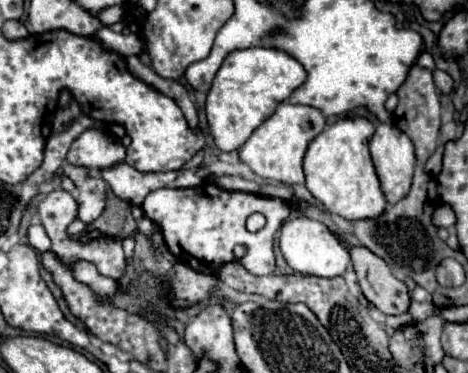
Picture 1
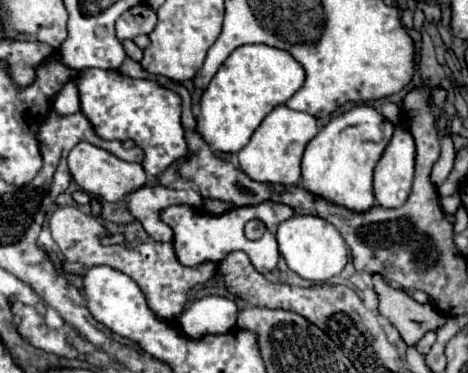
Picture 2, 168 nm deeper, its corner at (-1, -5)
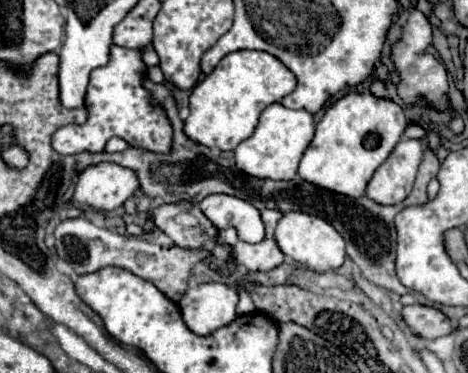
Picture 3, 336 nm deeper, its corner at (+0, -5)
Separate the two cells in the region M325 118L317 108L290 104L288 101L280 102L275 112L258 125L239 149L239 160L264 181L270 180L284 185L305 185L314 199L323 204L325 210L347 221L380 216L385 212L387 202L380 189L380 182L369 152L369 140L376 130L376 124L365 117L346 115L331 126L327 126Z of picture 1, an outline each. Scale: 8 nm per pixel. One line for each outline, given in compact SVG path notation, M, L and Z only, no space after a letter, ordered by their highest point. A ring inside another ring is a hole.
M280 102L275 112L252 132L239 149L239 160L264 181L284 185L305 185L303 159L310 142L327 128L326 117L311 106Z
M342 116L310 142L304 155L306 188L325 210L347 221L374 218L387 208L369 152L369 140L375 130L376 124L368 118Z

